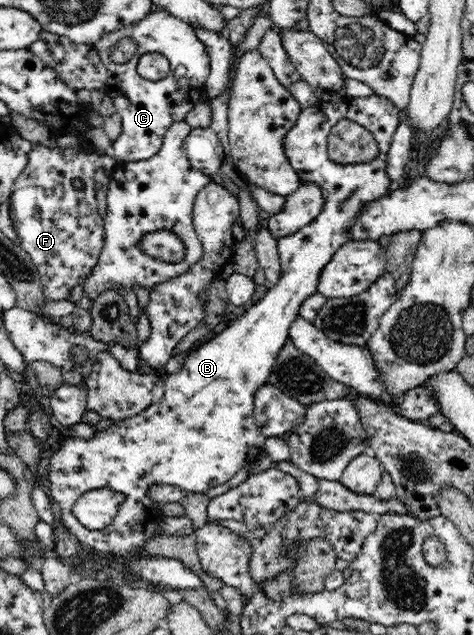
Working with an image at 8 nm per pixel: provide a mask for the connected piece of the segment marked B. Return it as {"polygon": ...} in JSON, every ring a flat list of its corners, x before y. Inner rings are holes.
{"polygon":[[346,95,343,98,340,98,336,103,334,102,324,102,318,100,314,106,311,106,308,109,304,109,300,114,296,125,288,132,286,139,286,154,287,158,291,162,291,166,294,167,296,173,299,175,300,181,303,184,308,183,318,183,320,187,323,188,323,191,326,192,324,202,324,208,320,212,319,216,315,218,314,221,309,222,304,228,301,228,299,231,296,231,294,234,288,235,287,237,280,237,277,240,277,250,279,251,279,258,281,261,281,269,279,281,269,287,264,296,256,301,250,308,246,309,245,312,236,317,232,322,229,323,224,330,219,331,214,337,209,338,208,341,203,342,197,349,191,351,187,357,185,357,184,364,179,372,172,373,166,378,164,382,165,394,162,400,159,402,153,403,152,406,148,406,146,410,140,411,136,416,128,417,119,421,112,423,108,428,96,433,95,437,84,439,84,438,74,438,66,436,60,444,60,449,55,452,50,459,45,462,45,477,50,480,50,500,56,500,58,506,61,510,61,518,64,523,64,527,68,527,68,531,72,535,78,537,78,541,82,544,88,544,96,552,104,551,111,552,114,554,122,555,124,557,133,557,134,555,142,555,143,552,143,542,145,540,150,540,159,534,159,524,162,520,161,514,161,505,158,502,152,502,150,497,147,495,147,490,150,485,154,483,166,484,172,486,179,486,182,490,188,492,201,492,207,488,216,488,216,486,222,486,226,484,228,480,232,480,242,468,247,468,252,462,254,462,257,454,263,450,265,444,265,436,261,433,259,426,255,423,253,406,255,402,255,395,258,393,260,386,264,386,269,383,269,376,271,375,272,369,274,368,278,353,282,350,284,344,289,336,289,326,296,320,297,315,299,314,300,306,303,305,304,300,308,298,314,292,317,292,317,279,321,270,324,269,326,263,329,263,329,260,332,259,332,256,336,254,336,250,339,250,344,244,351,240,349,238,349,233,345,232,349,230,350,223,353,222,353,219,356,218,356,215,361,211,361,207,367,202,372,202,373,199,384,198,394,187,391,184,390,179,388,179,388,174,386,172,387,166,387,155,391,150,391,143,399,125,401,122,400,116,401,109,399,109,392,101,389,101,386,97,381,97,378,95,370,96,368,98,356,98],[340,120,347,121,351,124,360,124,365,130,368,130,373,138,376,140,378,147,377,158,373,159,372,162,368,163,358,163,353,165,342,165,336,162,332,162,330,157,328,157,328,142,327,138,331,129,340,122],[100,488,107,488,108,490,113,490,114,492,121,492,124,494,124,500,121,502,120,510,118,514,113,518,113,521,109,524,108,528,102,530,90,530,84,527,74,511,72,511,72,506,74,502,86,494,88,490,100,490]]}

